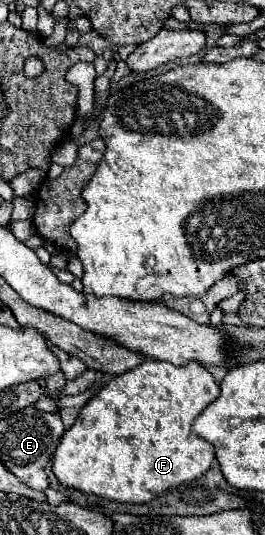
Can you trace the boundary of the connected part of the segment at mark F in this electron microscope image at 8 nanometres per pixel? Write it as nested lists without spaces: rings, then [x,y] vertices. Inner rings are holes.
[[[146,359],[138,367],[112,377],[82,407],[76,423],[64,431],[60,439],[54,453],[52,473],[62,487],[76,489],[84,495],[134,505],[148,503],[152,497],[160,497],[180,483],[194,481],[210,469],[214,461],[214,447],[192,433],[192,421],[218,395],[220,387],[214,383],[214,377],[206,367],[198,367],[198,363],[192,363],[190,367],[174,367],[166,361]]]

